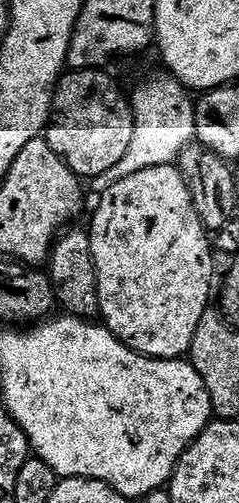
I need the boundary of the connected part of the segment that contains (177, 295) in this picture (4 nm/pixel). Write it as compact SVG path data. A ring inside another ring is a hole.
M163 164L132 172L120 188L112 204L104 204L97 210L90 227L98 312L104 315L106 327L127 348L156 360L175 360L191 349L198 322L209 307L208 279L212 276L211 256L214 255L210 236L195 212L190 190L176 166Z

